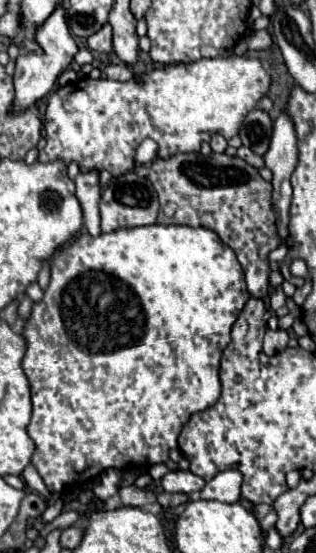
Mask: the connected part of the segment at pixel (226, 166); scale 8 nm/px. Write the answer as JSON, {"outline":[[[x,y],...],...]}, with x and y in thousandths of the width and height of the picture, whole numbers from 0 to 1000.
{"outline":[[[560,277],[535,288],[497,284],[472,302],[472,327],[509,367],[503,403],[674,414],[750,458],[788,533],[839,537],[851,530],[851,458],[896,436],[858,378],[858,331],[807,302],[712,277],[668,277],[661,284],[636,277]]]}

